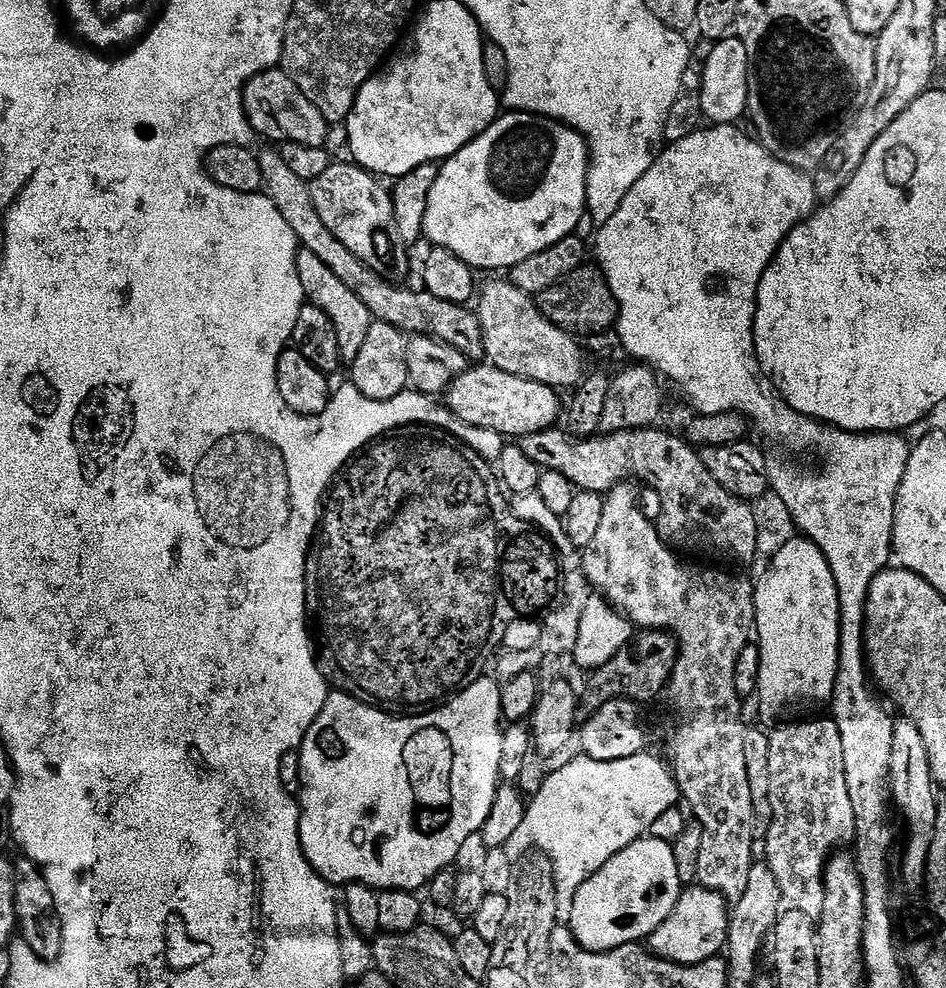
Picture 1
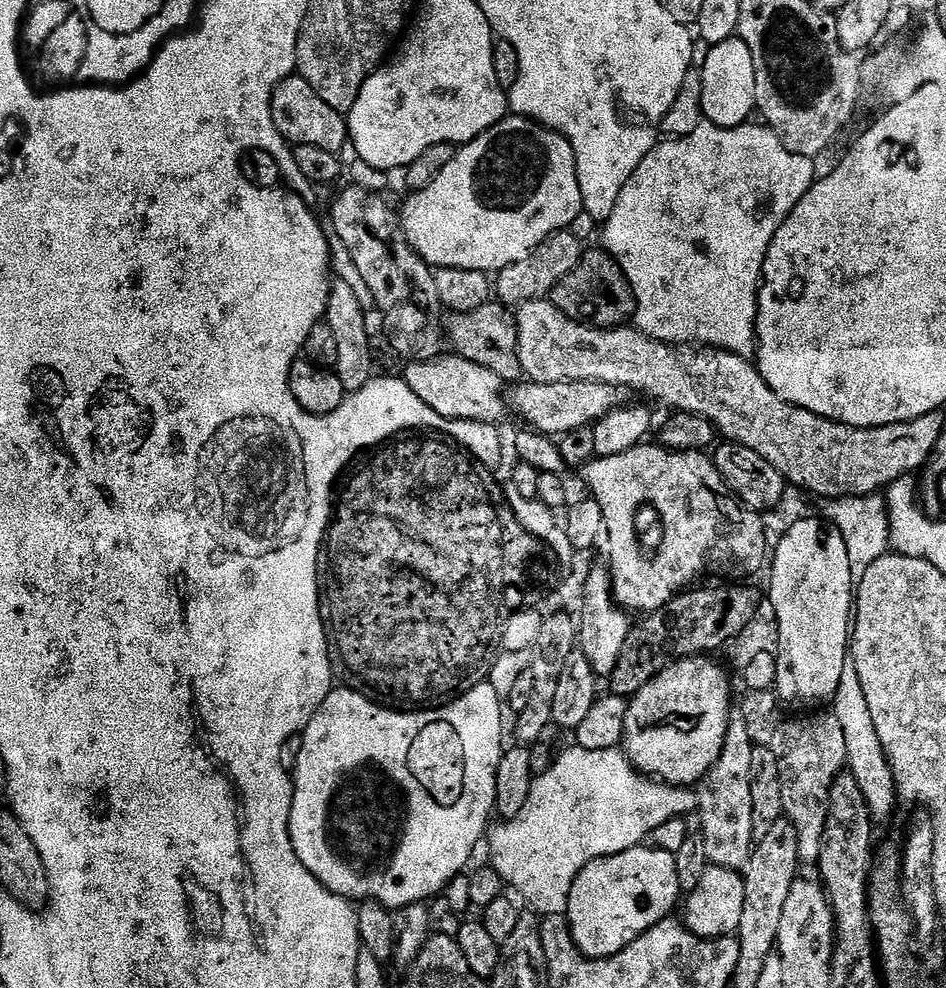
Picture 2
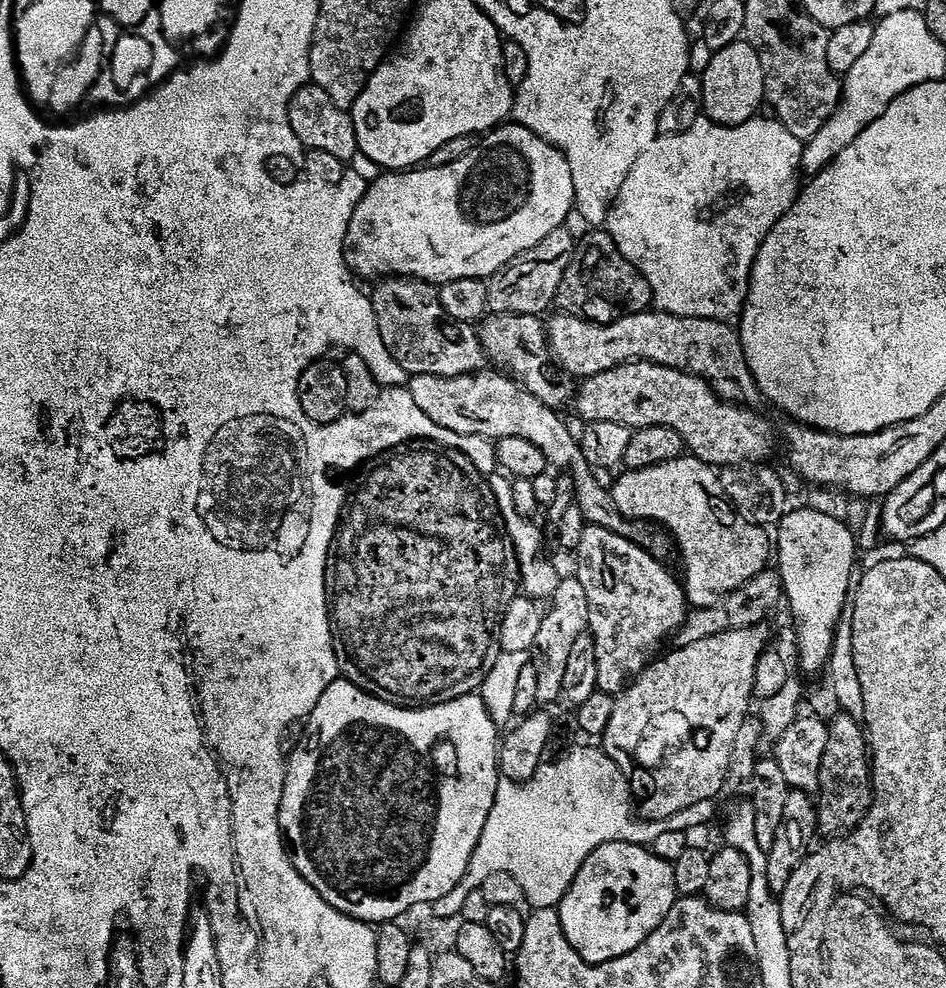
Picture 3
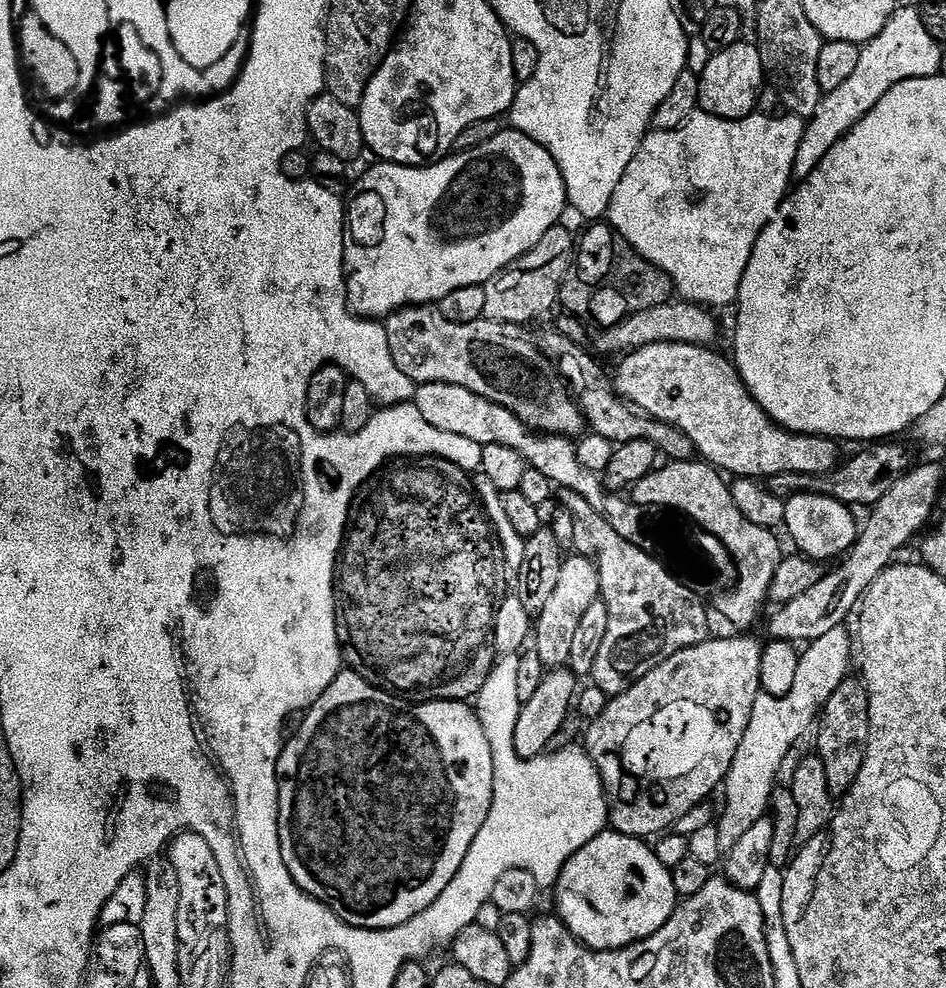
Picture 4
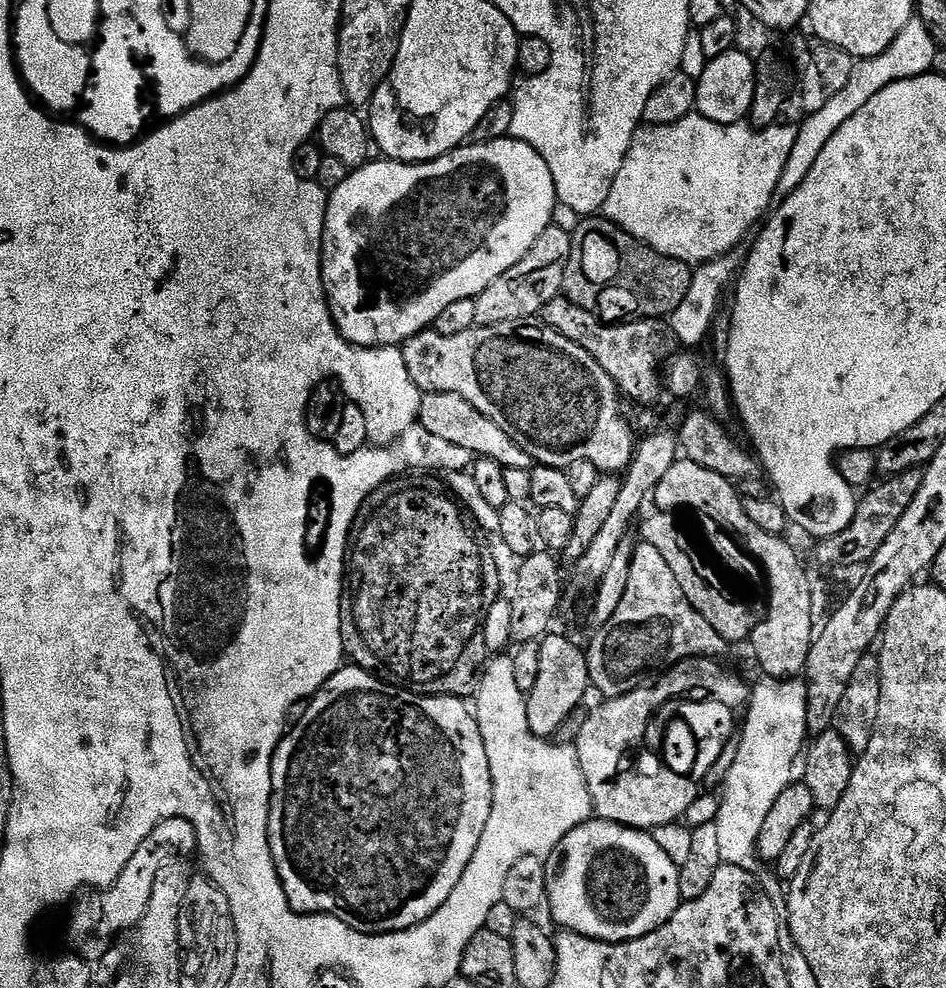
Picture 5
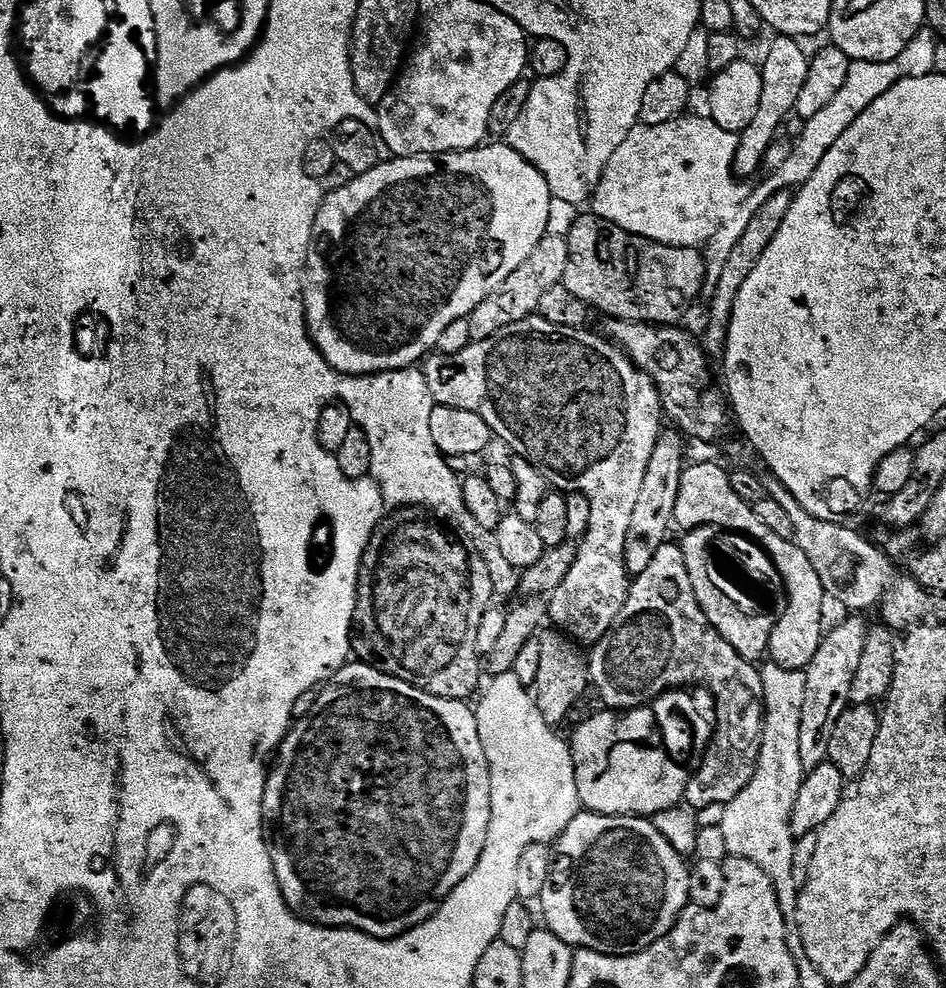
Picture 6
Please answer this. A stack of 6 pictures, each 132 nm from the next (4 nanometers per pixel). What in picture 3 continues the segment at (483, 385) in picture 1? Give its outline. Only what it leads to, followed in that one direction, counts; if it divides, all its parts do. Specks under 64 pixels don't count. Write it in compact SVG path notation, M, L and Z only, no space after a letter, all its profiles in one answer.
M633 360L614 370L594 374L583 381L584 384L574 396L574 409L584 422L618 422L633 430L650 426L670 426L682 434L685 449L703 464L731 466L734 464L758 464L771 461L776 448L776 432L762 417L748 406L732 404L722 399L701 376L692 376L665 364L651 364L648 360Z

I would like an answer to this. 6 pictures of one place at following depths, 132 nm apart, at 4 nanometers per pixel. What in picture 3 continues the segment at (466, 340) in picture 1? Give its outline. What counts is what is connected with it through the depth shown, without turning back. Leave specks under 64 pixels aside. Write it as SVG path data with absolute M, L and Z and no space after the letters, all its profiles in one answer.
M492 314L479 325L478 331L485 357L491 363L493 360L497 364L493 365L511 376L524 391L534 394L538 402L557 410L564 410L567 404L569 407L573 403L573 377L554 363L552 349L548 346L548 329L540 316Z

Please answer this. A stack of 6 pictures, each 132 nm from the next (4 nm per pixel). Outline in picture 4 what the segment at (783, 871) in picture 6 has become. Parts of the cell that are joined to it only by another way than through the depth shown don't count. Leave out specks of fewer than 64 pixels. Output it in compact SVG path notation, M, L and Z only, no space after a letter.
M847 627L835 628L830 630L830 634L826 634L822 638L811 641L807 645L808 649L803 649L800 652L800 661L798 662L798 675L794 677L794 687L790 690L790 694L785 696L771 696L761 691L759 698L754 702L754 710L750 710L750 722L746 726L746 734L742 734L742 742L738 746L738 754L734 754L734 762L730 766L728 771L728 778L724 781L722 785L722 793L724 792L724 808L722 804L722 811L718 816L718 823L715 825L716 828L716 840L720 843L721 853L727 854L729 850L734 846L734 842L739 842L742 838L742 834L746 834L746 830L750 830L750 826L754 826L754 822L765 819L769 815L770 805L772 802L772 794L776 791L778 787L778 781L776 781L776 775L780 772L780 767L784 764L784 759L792 752L792 747L803 738L804 735L808 732L808 727L815 725L817 723L818 717L821 715L824 704L830 698L830 694L834 694L834 690L838 690L838 686L843 682L843 680L849 679L850 672L848 672L848 663L852 660L852 648L854 652L854 640L848 637L849 629Z

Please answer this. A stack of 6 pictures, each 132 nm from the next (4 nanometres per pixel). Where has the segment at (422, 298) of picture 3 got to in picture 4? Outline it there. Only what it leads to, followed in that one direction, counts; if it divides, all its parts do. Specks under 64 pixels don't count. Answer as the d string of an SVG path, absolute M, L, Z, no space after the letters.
M413 306L393 312L387 317L386 327L390 354L394 354L394 366L398 366L398 370L402 370L402 374L406 374L406 378L410 378L416 385L449 384L474 390L474 394L510 410L510 414L517 416L528 429L537 434L576 438L585 431L586 421L579 403L570 395L565 381L554 371L548 357L540 351L537 341L531 340L521 325L499 324L487 318L459 324L447 320L440 313L439 307Z

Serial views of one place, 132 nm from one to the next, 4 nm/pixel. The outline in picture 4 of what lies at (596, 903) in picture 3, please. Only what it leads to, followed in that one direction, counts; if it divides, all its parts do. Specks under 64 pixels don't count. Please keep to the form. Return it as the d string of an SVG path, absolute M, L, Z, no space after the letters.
M605 830L595 836L578 854L566 862L562 874L554 881L556 888L556 908L564 925L573 936L587 948L596 952L610 952L613 948L624 948L627 944L637 944L653 936L676 911L678 897L674 890L672 873L669 868L658 862L655 851L648 848L643 839L627 836L615 830Z

